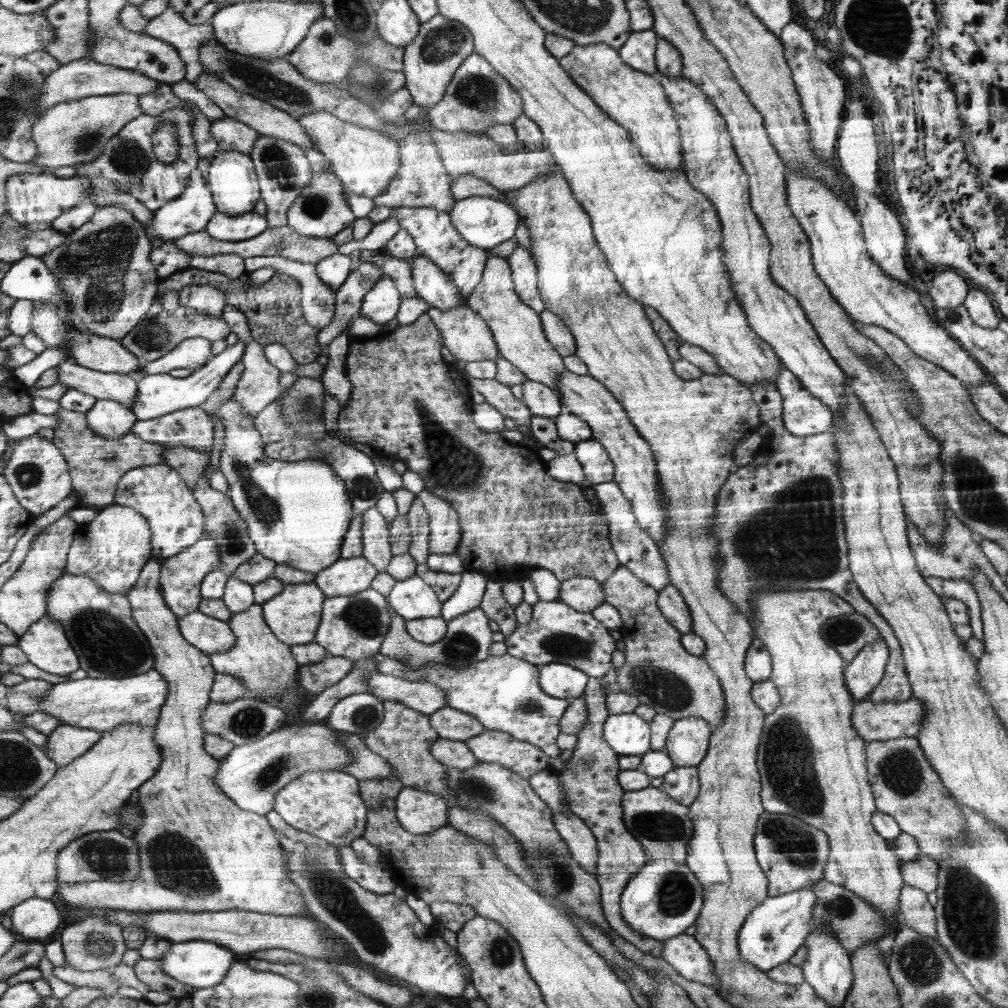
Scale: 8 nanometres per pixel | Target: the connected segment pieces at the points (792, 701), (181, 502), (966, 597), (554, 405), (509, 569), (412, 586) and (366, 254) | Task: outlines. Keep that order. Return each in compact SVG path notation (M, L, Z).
M803 590L803 591L760 591L754 593L751 598L751 606L753 606L753 618L751 623L754 627L754 636L759 638L764 646L771 653L771 659L774 663L772 665L771 676L768 678L775 683L779 689L779 693L782 695L779 708L774 713L766 716L765 724L763 725L762 740L759 742L759 757L758 757L758 770L762 776L762 802L763 807L766 808L767 813L781 813L788 814L792 817L802 819L808 826L818 827L821 831L827 833L827 837L830 839L830 856L827 860L827 868L824 873L823 879L827 882L835 883L836 885L842 885L843 887L851 890L854 894L860 895L860 898L866 899L872 906L880 909L883 915L891 922L891 932L882 938L878 938L875 943L877 949L880 949L881 955L887 964L889 954L894 944L896 933L904 926L900 920L899 898L900 889L906 885L900 871L902 860L896 856L890 846L888 846L887 839L880 836L871 825L871 818L878 811L876 809L876 799L872 792L870 783L868 783L867 774L867 744L864 743L864 739L860 738L859 732L854 727L854 708L856 700L851 691L847 689L846 685L846 662L842 655L824 640L822 637L822 626L825 621L830 617L840 616L841 614L852 614L855 610L852 608L851 603L846 599L840 598L840 595L834 594L831 590Z
M167 464L138 467L124 473L116 489L114 504L132 507L147 518L152 530L152 555L161 561L203 538L206 525L203 509L182 476Z
M927 577L927 585L938 596L954 597L961 600L968 607L972 634L983 640L983 622L981 604L972 583L967 580L952 580L936 577Z
M527 379L522 384L523 404L536 416L556 419L563 411L562 400L552 390L541 382Z
M426 312L420 318L408 326L399 325L394 332L389 335L380 335L371 339L352 339L348 347L348 354L345 362L345 378L352 383L350 392L350 402L344 410L340 411L337 418L337 430L343 437L353 442L368 444L377 451L378 455L391 462L402 461L408 465L408 470L417 472L423 478L426 490L435 494L438 498L448 501L459 516L461 526L461 540L458 544L456 554L463 562L464 570L473 573L482 573L488 580L508 582L514 578L514 573L522 566L532 566L534 569L545 568L556 575L558 580L565 581L574 577L588 577L604 582L616 569L619 568L619 559L615 551L612 550L610 542L610 526L607 519L596 511L584 494L581 484L575 482L561 481L554 478L549 471L549 464L541 458L540 452L525 444L511 444L503 438L499 432L490 432L474 426L472 416L470 416L470 396L468 396L468 381L464 378L453 377L458 372L456 366L446 364L440 356L442 350L442 338L440 330L432 322L431 316Z
M416 574L395 581L386 597L396 614L406 620L441 616L443 602L435 590Z
M362 251L360 262L376 265L385 277L394 279L404 300L418 298L412 285L412 268L408 261L384 258L380 256L380 251Z

